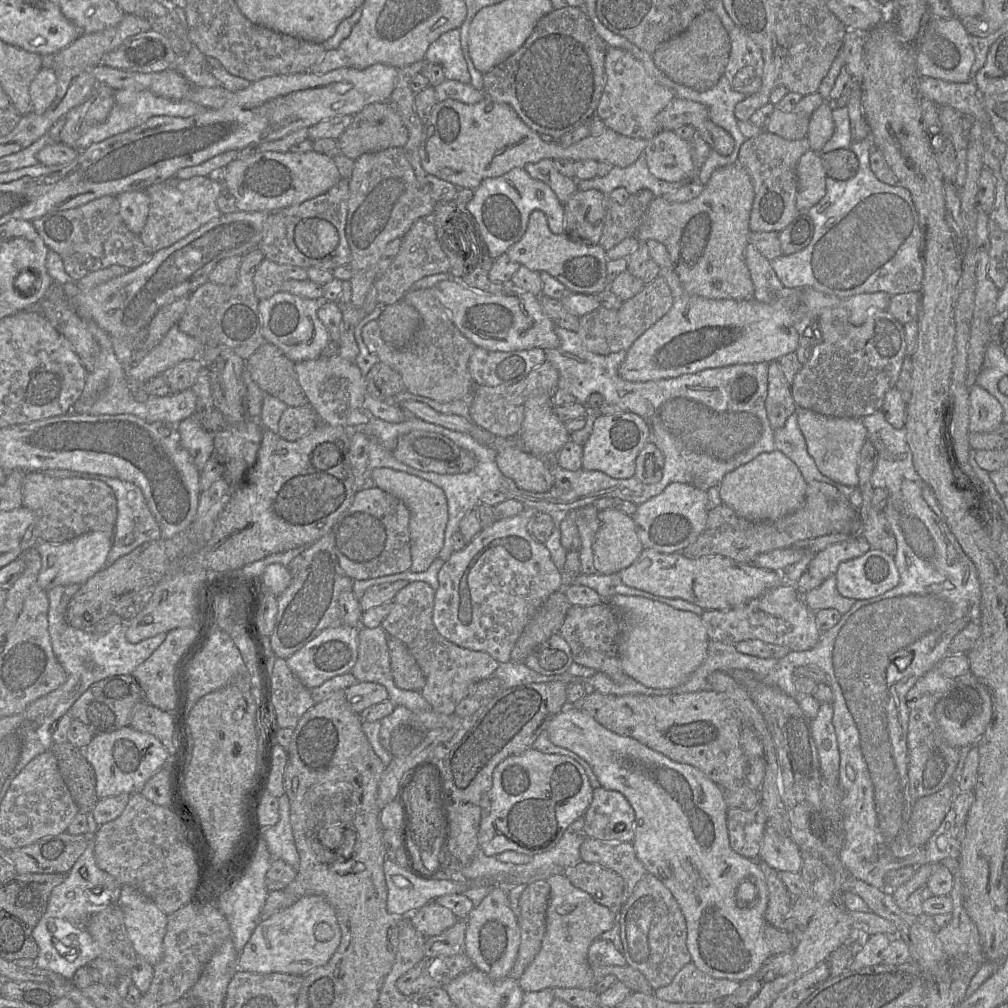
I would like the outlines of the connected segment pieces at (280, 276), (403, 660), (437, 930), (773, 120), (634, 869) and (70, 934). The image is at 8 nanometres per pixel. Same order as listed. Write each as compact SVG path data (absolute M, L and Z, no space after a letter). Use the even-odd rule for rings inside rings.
M264 259L254 274L255 294L258 300L267 299L281 291L282 284L287 280L309 280L307 269L288 264L278 264Z
M388 635L391 673L395 685L404 690L421 691L426 679L408 648L399 639Z
M431 901L410 914L412 926L424 937L439 935L459 919L448 908Z
M817 92L803 96L790 112L785 112L776 105L764 131L777 134L787 140L806 138L811 116L824 101Z
M585 838L580 846L580 859L582 862L598 864L620 875L625 885L624 902L647 873L638 860L631 842L606 842Z
M88 832L80 835L86 836L87 847L71 870L66 874L65 880L51 891L46 911L32 932L33 938L38 946L38 956L35 959L36 967L50 970L69 981L72 981L75 972L80 967L88 966L94 959L102 954L102 949L86 930L86 918L91 916L91 914L104 910L108 905L118 902L120 895L119 883L113 876L97 866L94 854L94 834ZM49 922L56 924L56 930L54 932L49 931Z

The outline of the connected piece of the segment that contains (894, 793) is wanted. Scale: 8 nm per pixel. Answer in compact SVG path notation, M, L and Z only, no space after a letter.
M881 410L863 416L862 424L867 429L867 439L877 453L877 462L871 475L873 488L887 489L888 497L882 512L896 539L896 553L893 556L899 571L899 584L887 592L865 600L857 600L851 609L842 615L831 629L821 632L818 643L809 650L789 651L783 658L759 658L737 651L734 644L709 639L706 656L700 666L683 684L671 689L646 687L632 678L616 684L607 675L596 673L582 678L568 673L546 676L524 664L513 661L499 663L494 676L503 684L503 690L532 683L560 681L565 684L581 682L595 692L616 696L648 695L662 696L695 692L708 689L707 678L714 671L731 673L736 669L749 670L767 685L779 688L797 698L794 688L794 670L800 666L817 666L829 677L833 691L832 724L835 730L840 756L839 784L842 788L841 815L844 841L840 850L843 866L855 878L879 889L886 889L884 876L887 872L904 866L918 867L923 864L941 864L946 858L959 858L962 831L955 824L955 811L950 809L939 828L931 838L920 846L912 845L907 836L907 823L914 801L909 796L907 735L909 708L906 695L914 684L929 670L937 667L949 652L954 636L969 622L978 621L980 615L981 591L976 568L960 547L955 536L943 520L938 517L922 496L924 481L912 461L912 453L906 441L904 428L894 428L885 419Z

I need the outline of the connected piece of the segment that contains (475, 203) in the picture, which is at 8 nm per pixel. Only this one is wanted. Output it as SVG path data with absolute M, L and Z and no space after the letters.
M514 168L502 176L483 180L474 190L467 210L477 220L493 260L503 255L511 245L521 239L526 231L529 216L534 210L540 210L545 214L553 234L565 231L563 204L549 185L532 178L524 168Z

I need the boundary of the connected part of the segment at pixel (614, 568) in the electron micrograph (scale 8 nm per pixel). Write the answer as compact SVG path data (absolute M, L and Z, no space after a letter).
M612 508L598 512L600 527L593 544L598 573L616 574L629 567L644 549L633 517Z

